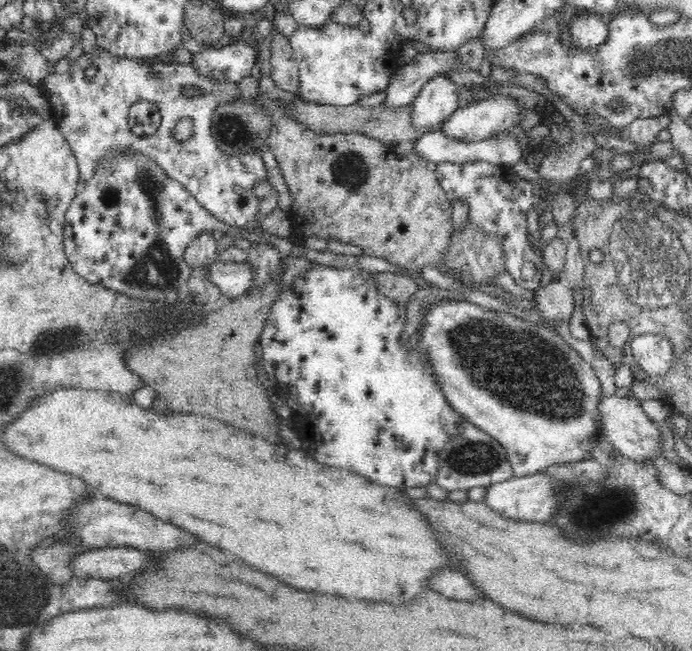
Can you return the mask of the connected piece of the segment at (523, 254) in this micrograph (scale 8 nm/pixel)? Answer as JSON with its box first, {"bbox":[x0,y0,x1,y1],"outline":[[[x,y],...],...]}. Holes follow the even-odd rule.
{"bbox":[436,161,545,289],"outline":[[[475,161],[468,163],[440,162],[437,164],[436,175],[451,204],[456,200],[468,202],[470,213],[469,220],[479,230],[491,234],[491,236],[505,236],[505,261],[506,266],[515,283],[527,289],[538,288],[543,283],[544,261],[539,251],[532,252],[527,232],[528,212],[534,209],[541,210],[545,200],[544,191],[539,182],[528,182],[517,176],[510,168],[502,165],[498,167],[487,161]],[[524,262],[533,262],[536,266],[536,274],[527,280],[520,275],[520,269]]]}

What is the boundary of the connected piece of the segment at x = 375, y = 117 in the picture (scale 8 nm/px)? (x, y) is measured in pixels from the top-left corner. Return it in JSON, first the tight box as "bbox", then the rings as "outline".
{"bbox":[295,95,442,142],"outline":[[[297,95],[295,98],[297,98],[296,102],[298,102],[300,107],[296,118],[300,119],[300,122],[305,123],[307,127],[311,127],[318,132],[334,134],[335,132],[357,131],[386,142],[410,142],[410,140],[418,140],[420,136],[424,136],[428,132],[440,131],[440,128],[442,128],[442,123],[438,123],[425,129],[416,129],[412,125],[412,105],[388,107],[384,103],[375,106],[362,106],[354,103],[350,106],[328,106],[304,102]]]}

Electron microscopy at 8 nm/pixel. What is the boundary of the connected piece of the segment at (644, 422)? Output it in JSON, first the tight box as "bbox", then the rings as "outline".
{"bbox":[600,392,664,462],"outline":[[[615,392],[613,395],[603,395],[600,409],[602,413],[602,438],[612,444],[620,455],[638,462],[650,460],[664,460],[661,450],[662,432],[658,424],[650,419],[640,405],[637,398],[627,392]]]}

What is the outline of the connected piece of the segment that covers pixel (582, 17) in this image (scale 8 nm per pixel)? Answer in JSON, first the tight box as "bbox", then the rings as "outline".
{"bbox":[566,9,607,48],"outline":[[[576,9],[566,14],[571,25],[571,41],[578,47],[596,48],[607,38],[605,19],[599,14]]]}

